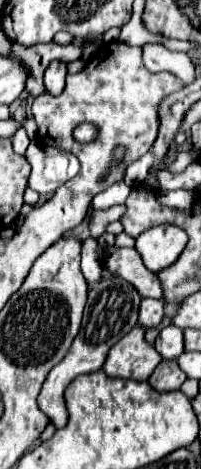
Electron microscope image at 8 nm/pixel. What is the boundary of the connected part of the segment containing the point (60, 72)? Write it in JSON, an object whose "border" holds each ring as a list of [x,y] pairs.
{"border":[[[51,61],[51,65],[45,71],[45,87],[51,95],[59,95],[65,87],[67,77],[67,63],[63,61]]]}

